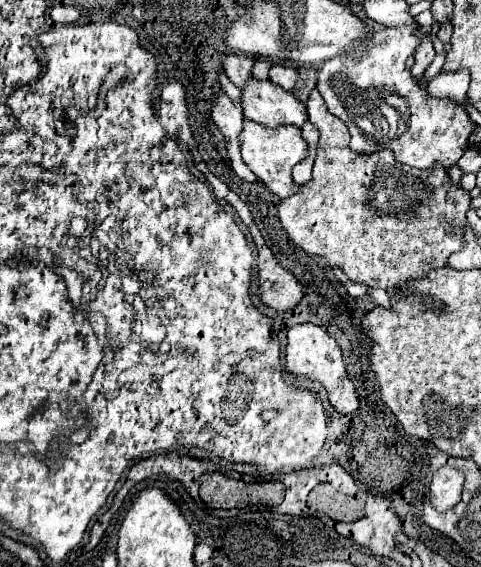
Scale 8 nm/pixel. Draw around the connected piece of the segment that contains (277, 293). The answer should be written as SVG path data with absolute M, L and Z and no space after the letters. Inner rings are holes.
M236 197L228 201L238 217L246 223L246 227L252 233L252 239L256 243L258 249L258 293L262 297L262 301L278 311L288 311L294 305L298 305L298 301L302 299L304 291L302 291L302 283L288 271L284 269L278 259L274 257L274 253L270 251L270 247L264 243L264 237L260 235L252 213L248 209L248 205Z

